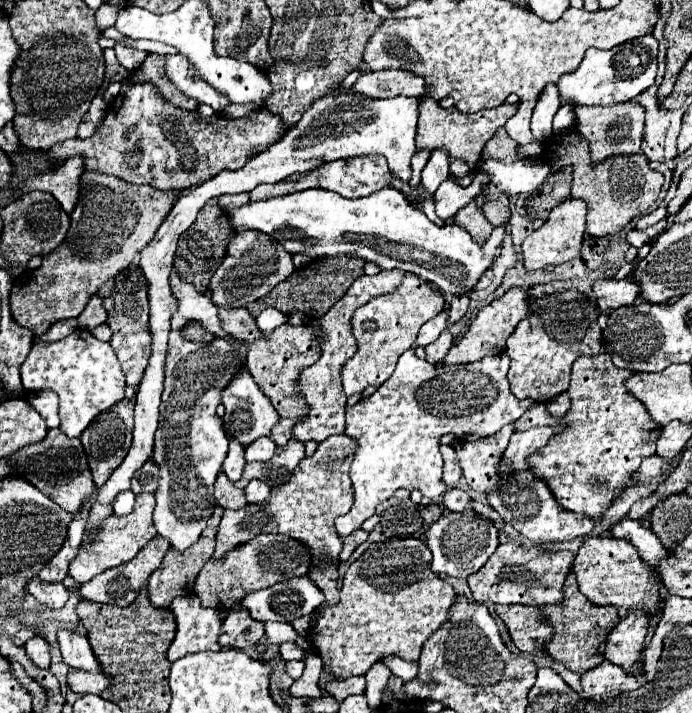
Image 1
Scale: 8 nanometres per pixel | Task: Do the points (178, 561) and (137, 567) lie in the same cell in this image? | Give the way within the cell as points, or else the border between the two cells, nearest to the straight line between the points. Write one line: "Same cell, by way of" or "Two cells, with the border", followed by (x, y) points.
Two cells, with the border (147, 583), (152, 572), (160, 567), (166, 552), (171, 547)

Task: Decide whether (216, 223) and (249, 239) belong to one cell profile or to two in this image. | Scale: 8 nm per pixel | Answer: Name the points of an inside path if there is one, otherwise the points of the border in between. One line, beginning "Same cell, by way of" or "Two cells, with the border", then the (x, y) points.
Two cells, with the border (208, 291), (208, 284), (214, 272), (222, 263), (226, 255), (226, 248), (229, 241), (234, 237), (235, 231)

